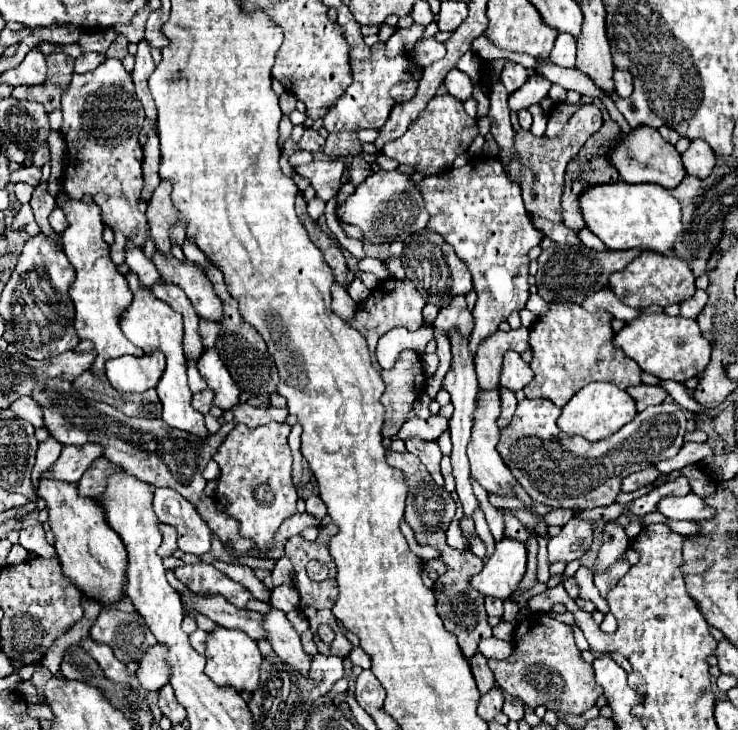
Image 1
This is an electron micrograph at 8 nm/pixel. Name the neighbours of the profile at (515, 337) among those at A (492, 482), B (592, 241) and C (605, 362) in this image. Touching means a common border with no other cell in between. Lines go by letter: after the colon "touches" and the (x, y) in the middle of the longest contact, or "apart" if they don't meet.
A: touches (489, 390)
B: apart
C: touches (528, 339)

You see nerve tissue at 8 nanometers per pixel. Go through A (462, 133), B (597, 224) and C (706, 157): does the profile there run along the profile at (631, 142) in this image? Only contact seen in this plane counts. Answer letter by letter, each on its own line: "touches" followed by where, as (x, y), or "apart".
A: apart
B: touches (645, 183)
C: touches (683, 165)

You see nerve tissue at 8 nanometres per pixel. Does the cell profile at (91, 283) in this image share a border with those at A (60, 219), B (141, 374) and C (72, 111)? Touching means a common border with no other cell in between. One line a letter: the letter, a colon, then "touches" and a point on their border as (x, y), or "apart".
A: touches (66, 217)
B: touches (120, 356)
C: touches (91, 200)

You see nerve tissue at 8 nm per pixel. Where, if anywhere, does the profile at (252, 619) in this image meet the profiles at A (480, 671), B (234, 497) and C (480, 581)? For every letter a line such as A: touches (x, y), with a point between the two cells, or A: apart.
A: apart
B: apart
C: apart

